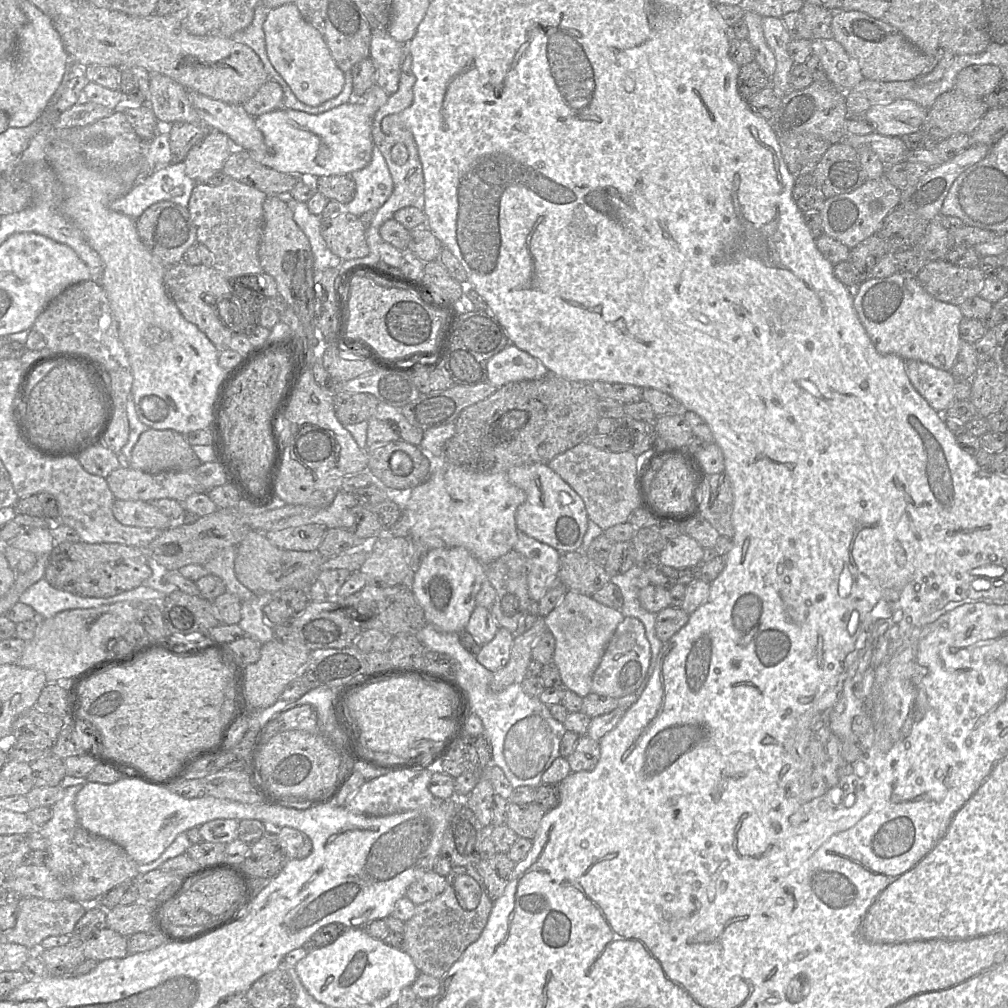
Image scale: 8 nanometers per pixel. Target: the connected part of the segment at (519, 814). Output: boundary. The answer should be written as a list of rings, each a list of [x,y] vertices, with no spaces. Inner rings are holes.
[[[508,802],[506,825],[519,837],[533,839],[547,811],[537,802],[516,804]]]

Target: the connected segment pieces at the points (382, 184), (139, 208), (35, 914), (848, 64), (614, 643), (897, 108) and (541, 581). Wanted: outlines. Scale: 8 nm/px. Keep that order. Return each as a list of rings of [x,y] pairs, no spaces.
[[[375,144],[370,162],[350,175],[355,182],[355,195],[350,202],[343,204],[346,211],[352,214],[359,216],[363,212],[377,210],[393,191],[387,163]]]
[[[183,162],[170,163],[137,182],[125,196],[111,203],[111,209],[137,220],[151,205],[171,201],[187,207],[197,183],[185,173]]]
[[[19,897],[16,924],[4,933],[3,939],[9,943],[23,945],[31,950],[39,950],[41,942],[48,937],[72,935],[76,924],[86,910],[86,904],[71,898],[50,901],[35,897]]]
[[[814,39],[811,40],[811,47],[812,53],[819,58],[829,82],[836,88],[847,92],[864,79],[857,60],[851,57],[835,39]]]
[[[625,617],[609,641],[592,678],[591,692],[620,699],[634,693],[644,682],[651,662],[651,647],[643,623]]]
[[[901,99],[871,106],[864,114],[873,131],[883,136],[901,137],[922,128],[927,109]]]
[[[518,532],[514,550],[526,559],[528,591],[532,601],[539,602],[555,579],[558,579],[561,553],[522,532]]]

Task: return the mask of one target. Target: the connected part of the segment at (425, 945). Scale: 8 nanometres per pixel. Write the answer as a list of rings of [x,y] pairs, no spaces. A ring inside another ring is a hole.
[[[475,865],[453,867],[446,877],[444,891],[434,899],[416,905],[414,915],[405,922],[403,949],[413,960],[420,973],[441,979],[462,956],[469,945],[480,937],[485,928],[493,901],[488,895],[485,883]]]

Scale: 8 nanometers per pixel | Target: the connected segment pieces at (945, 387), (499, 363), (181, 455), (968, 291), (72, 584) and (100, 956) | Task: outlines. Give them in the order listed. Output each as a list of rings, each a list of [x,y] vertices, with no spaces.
[[[905,360],[905,364],[907,376],[916,391],[935,411],[944,414],[955,401],[955,377],[953,374],[918,360]]]
[[[510,343],[487,361],[486,370],[487,381],[495,388],[549,374],[539,359]]]
[[[174,430],[143,432],[130,457],[130,467],[151,474],[195,471],[201,464],[185,436]]]
[[[942,259],[927,261],[917,279],[935,299],[959,306],[978,295],[986,276],[978,267],[959,267]]]
[[[56,543],[44,579],[56,589],[83,597],[107,598],[141,586],[151,576],[145,550],[118,543]]]
[[[104,928],[83,940],[85,959],[101,962],[107,959],[121,959],[128,955],[127,937]]]

